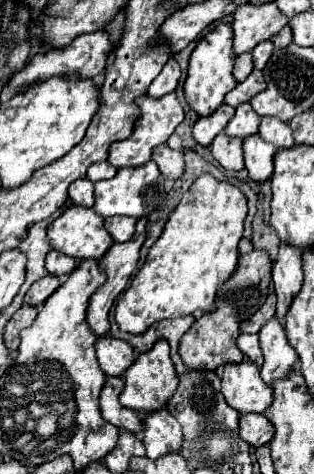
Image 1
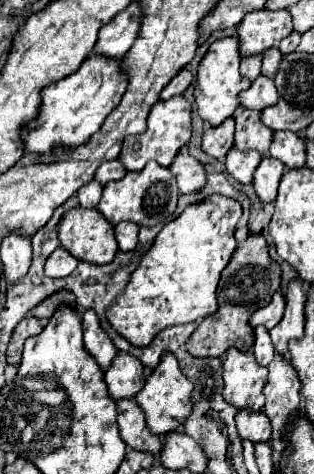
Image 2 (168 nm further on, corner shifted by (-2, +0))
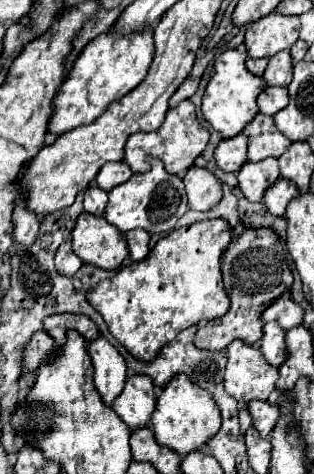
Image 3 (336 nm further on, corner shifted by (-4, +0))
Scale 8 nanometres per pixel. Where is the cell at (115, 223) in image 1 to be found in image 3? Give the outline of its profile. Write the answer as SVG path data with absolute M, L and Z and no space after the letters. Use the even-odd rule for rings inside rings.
M130 230L126 234L132 260L144 260L150 254L150 234L146 230Z

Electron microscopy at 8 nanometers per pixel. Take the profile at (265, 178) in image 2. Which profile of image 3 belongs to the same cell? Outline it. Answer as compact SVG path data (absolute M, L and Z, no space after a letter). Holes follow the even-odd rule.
M280 178L274 186L270 186L264 194L264 204L270 214L274 216L284 216L288 202L298 194L298 188L294 182L288 182L286 178Z

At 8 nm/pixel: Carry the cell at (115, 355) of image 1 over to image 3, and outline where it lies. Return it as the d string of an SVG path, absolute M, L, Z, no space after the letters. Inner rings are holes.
M130 376L122 394L114 400L114 412L126 422L130 434L142 426L150 426L150 418L156 406L154 384L148 376Z

